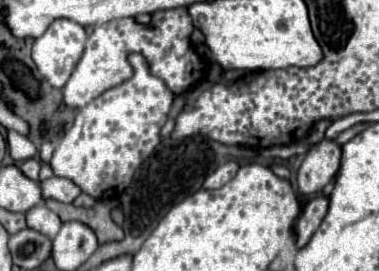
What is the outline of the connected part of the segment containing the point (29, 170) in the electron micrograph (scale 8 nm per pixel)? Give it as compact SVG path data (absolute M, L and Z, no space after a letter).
M31 158L31 160L25 160L25 162L21 162L19 164L19 168L21 168L21 172L27 176L27 178L31 178L31 180L39 180L39 168L41 168L41 162L39 160L35 160L35 158Z

